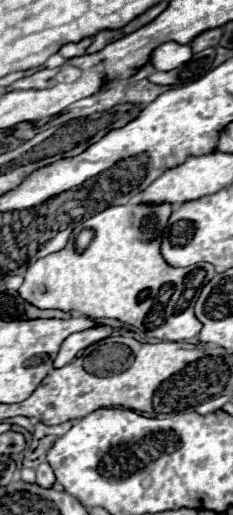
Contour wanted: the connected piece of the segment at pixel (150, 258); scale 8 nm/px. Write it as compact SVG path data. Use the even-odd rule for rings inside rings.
M133 202L125 206L111 206L91 216L87 222L81 222L73 230L63 250L39 258L27 268L23 286L19 288L19 296L37 308L57 308L63 312L77 310L83 316L91 316L91 318L117 318L125 324L143 330L147 336L159 340L181 342L199 336L203 324L193 314L195 298L199 296L199 286L191 286L189 280L189 274L195 270L195 266L173 268L161 256L161 238L171 212L173 212L173 204L169 202L163 204ZM81 228L93 230L93 240L87 244L85 250L79 252L75 248L75 236Z

